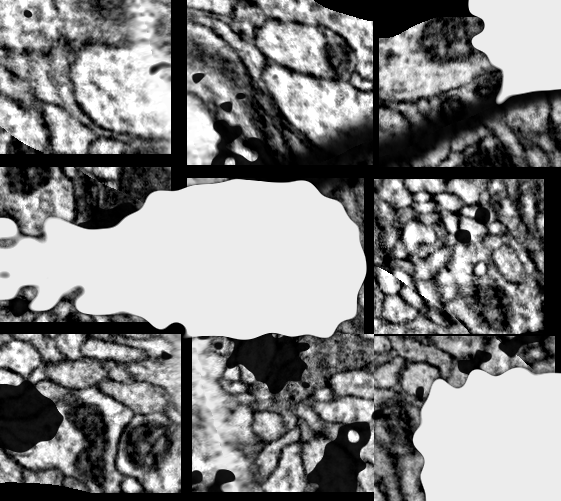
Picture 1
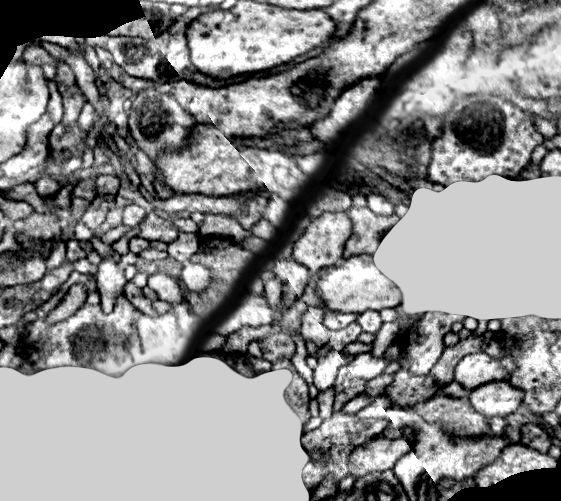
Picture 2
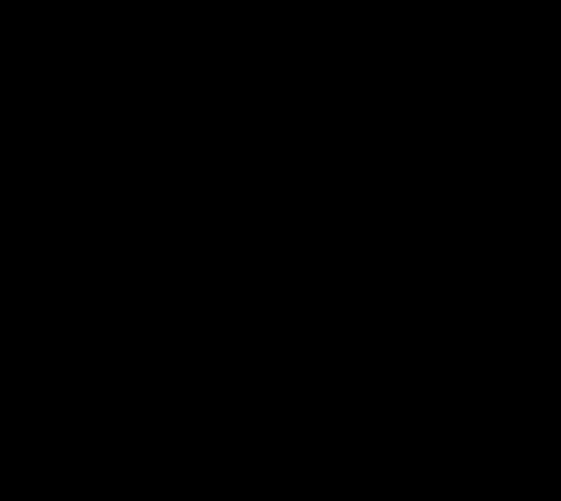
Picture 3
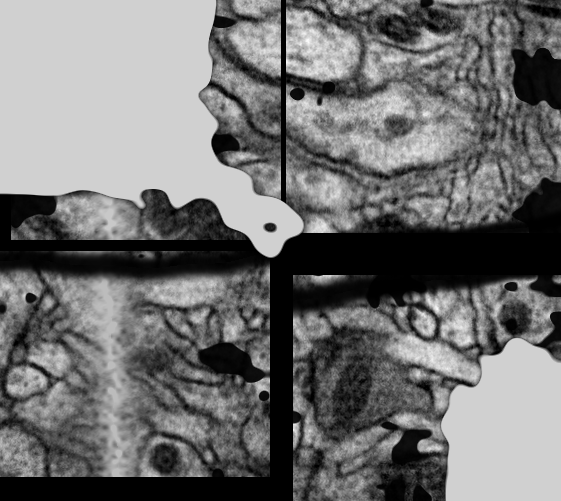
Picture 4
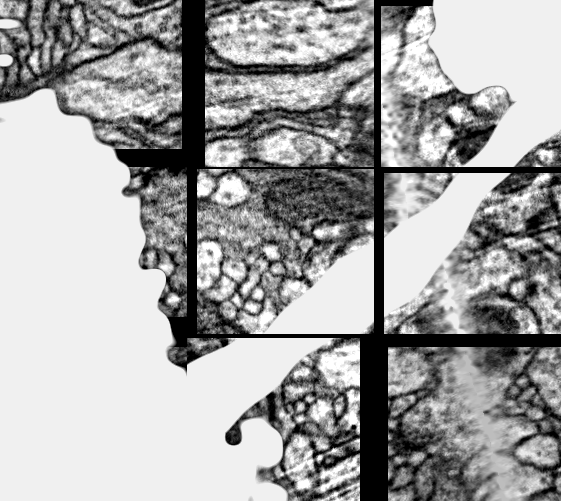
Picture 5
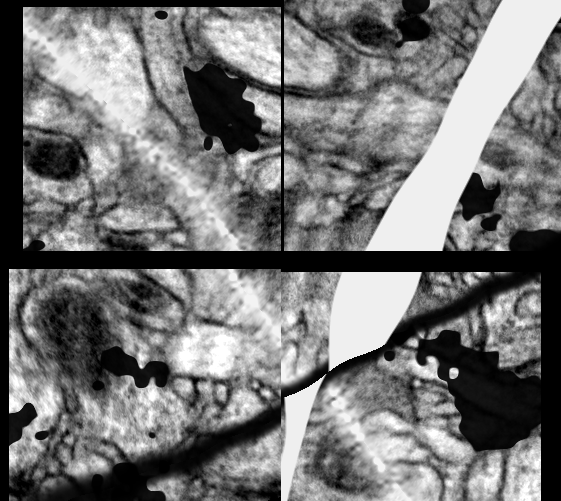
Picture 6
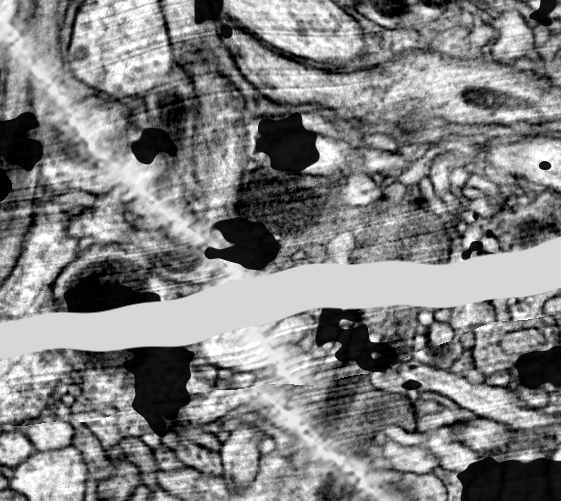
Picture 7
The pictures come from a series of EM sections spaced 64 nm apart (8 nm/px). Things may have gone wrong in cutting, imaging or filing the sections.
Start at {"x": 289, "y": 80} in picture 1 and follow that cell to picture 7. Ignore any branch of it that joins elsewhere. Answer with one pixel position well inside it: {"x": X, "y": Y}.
{"x": 302, "y": 20}

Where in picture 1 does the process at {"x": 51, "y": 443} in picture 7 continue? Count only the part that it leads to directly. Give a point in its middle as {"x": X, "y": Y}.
{"x": 19, "y": 357}

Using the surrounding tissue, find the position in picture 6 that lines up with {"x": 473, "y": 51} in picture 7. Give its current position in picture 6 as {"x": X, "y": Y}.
{"x": 447, "y": 82}

